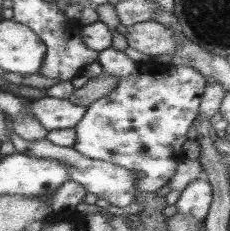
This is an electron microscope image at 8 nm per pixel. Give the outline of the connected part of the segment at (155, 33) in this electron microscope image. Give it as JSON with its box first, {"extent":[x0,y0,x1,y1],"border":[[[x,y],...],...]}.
{"extent":[125,21,176,59],"border":[[[158,21],[138,22],[125,30],[127,46],[147,54],[151,59],[161,54],[170,55],[176,48],[174,33]]]}

